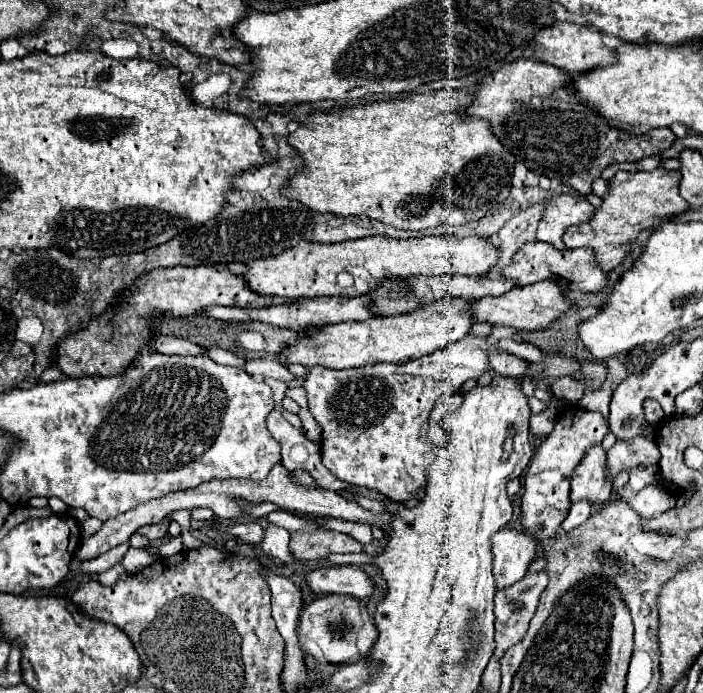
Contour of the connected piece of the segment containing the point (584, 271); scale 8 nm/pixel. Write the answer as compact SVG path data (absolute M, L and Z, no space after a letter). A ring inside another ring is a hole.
M534 241L524 245L516 257L512 259L512 265L508 265L504 271L500 271L502 277L514 279L520 287L532 285L538 281L544 281L550 277L556 277L560 285L564 285L566 291L602 291L608 285L606 271L602 271L592 255L590 247L582 249L554 249L554 245L546 245L542 241Z

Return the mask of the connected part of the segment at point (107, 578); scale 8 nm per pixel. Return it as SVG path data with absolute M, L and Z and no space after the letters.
M114 565L114 567L110 567L108 571L100 573L100 575L98 575L98 581L100 581L102 585L112 585L112 583L116 583L116 579L118 579L122 573L124 573L124 567L122 567L122 565Z

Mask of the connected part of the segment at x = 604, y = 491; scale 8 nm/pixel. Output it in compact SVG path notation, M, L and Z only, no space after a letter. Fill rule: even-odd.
M594 445L582 457L580 467L576 467L576 475L570 481L570 499L576 503L580 499L588 499L590 503L602 505L610 499L610 479L608 479L608 465L606 465L606 451L602 445Z

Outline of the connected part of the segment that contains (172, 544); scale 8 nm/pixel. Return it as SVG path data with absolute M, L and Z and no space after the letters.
M178 535L178 537L170 539L168 543L162 543L162 545L160 545L160 555L162 555L162 557L172 557L172 555L176 555L178 551L184 551L182 535Z

